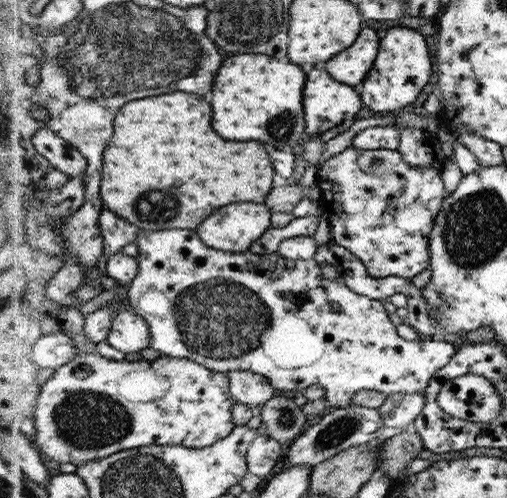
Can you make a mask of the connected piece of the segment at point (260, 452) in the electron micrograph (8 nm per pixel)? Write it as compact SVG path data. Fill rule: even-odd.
M267 435L258 436L249 452L250 471L262 480L266 478L283 462L281 450L282 444L277 440Z

